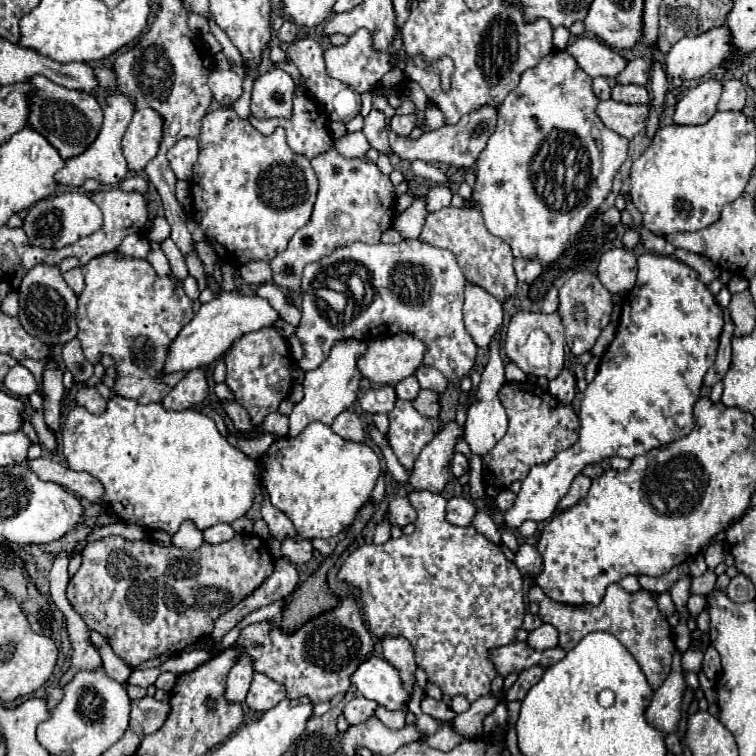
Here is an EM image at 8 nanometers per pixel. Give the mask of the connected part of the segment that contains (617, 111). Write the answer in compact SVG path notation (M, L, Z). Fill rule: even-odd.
M604 100L596 108L598 116L602 122L618 132L620 136L632 140L636 134L640 134L646 126L646 116L648 116L648 106L632 106L616 100Z

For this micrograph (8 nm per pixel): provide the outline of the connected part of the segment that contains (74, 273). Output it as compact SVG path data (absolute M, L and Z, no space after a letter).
M72 268L72 270L68 270L68 272L64 274L64 280L66 280L66 284L68 284L76 294L80 294L80 292L84 290L84 274L82 274L82 268Z

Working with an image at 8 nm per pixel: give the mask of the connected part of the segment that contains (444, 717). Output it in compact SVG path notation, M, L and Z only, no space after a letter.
M426 696L426 698L422 700L422 712L430 714L432 718L436 718L436 720L440 720L440 722L450 722L450 720L456 716L446 702L434 700L434 698L430 698L430 696Z

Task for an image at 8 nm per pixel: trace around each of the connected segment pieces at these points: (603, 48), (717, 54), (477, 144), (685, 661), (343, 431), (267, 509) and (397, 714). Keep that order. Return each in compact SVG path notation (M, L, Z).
M586 36L576 38L576 42L566 48L566 52L572 54L578 60L578 66L592 78L616 78L616 74L620 74L628 64L618 50L602 44L596 38Z
M716 26L700 36L682 38L666 54L664 68L672 78L696 80L706 76L736 54L732 46L732 32L728 26Z
M482 106L480 110L472 112L472 114L466 114L462 116L462 120L456 124L456 126L442 126L438 130L432 130L432 132L424 132L420 138L412 140L412 138L404 138L404 136L398 136L390 130L391 118L387 120L388 139L390 150L394 156L398 156L400 160L408 160L408 162L414 162L414 160L424 160L424 162L430 162L430 164L436 164L436 162L442 162L442 164L452 164L452 166L458 166L458 168L472 168L474 162L478 160L480 152L484 150L490 134L494 132L496 128L496 114L498 110L492 108L492 106Z
M704 648L686 650L682 656L682 668L688 672L698 672L702 666L702 656L704 656Z
M344 410L344 412L338 414L338 418L332 424L332 430L338 436L342 436L346 440L352 440L352 442L362 442L364 434L366 434L360 418L354 412L348 412L348 410Z
M262 490L262 518L266 520L268 528L270 528L270 536L274 538L280 538L284 540L286 536L292 536L296 534L290 518L282 512L282 510L276 510L266 494L266 490Z
M378 706L376 708L376 716L380 718L380 722L384 726L388 726L390 730L400 730L406 726L404 722L404 716L406 712L400 712L400 710L384 710L384 706Z

